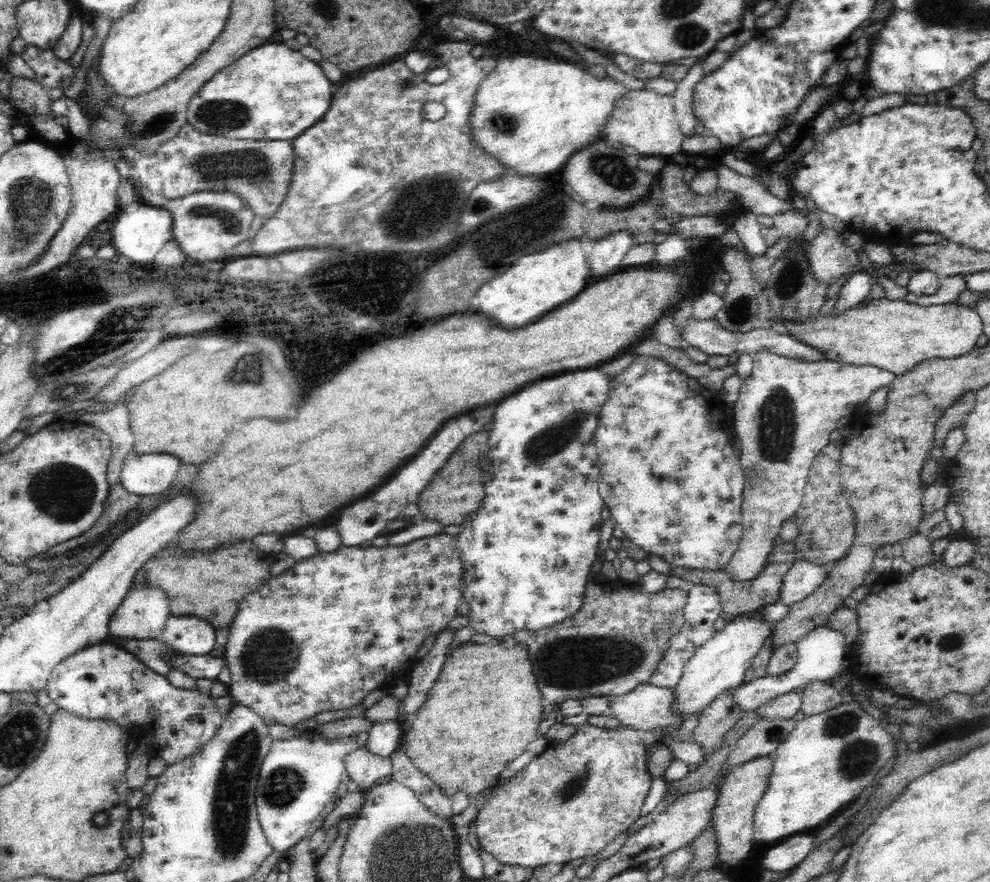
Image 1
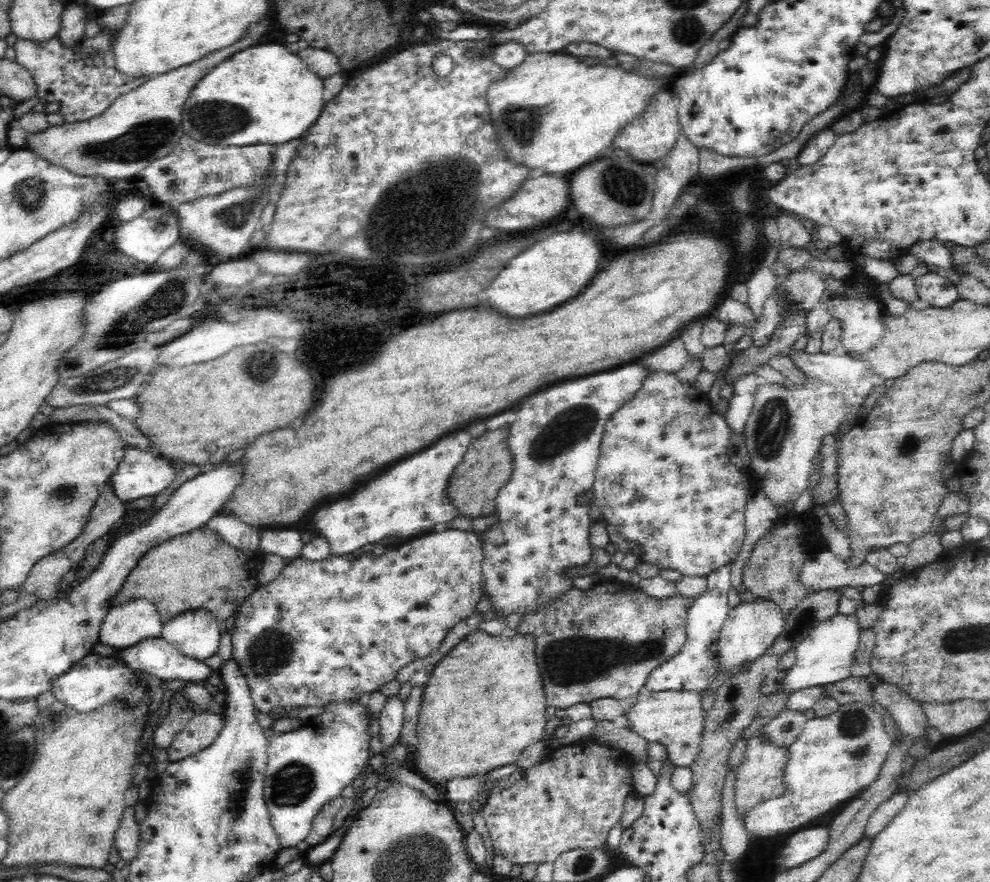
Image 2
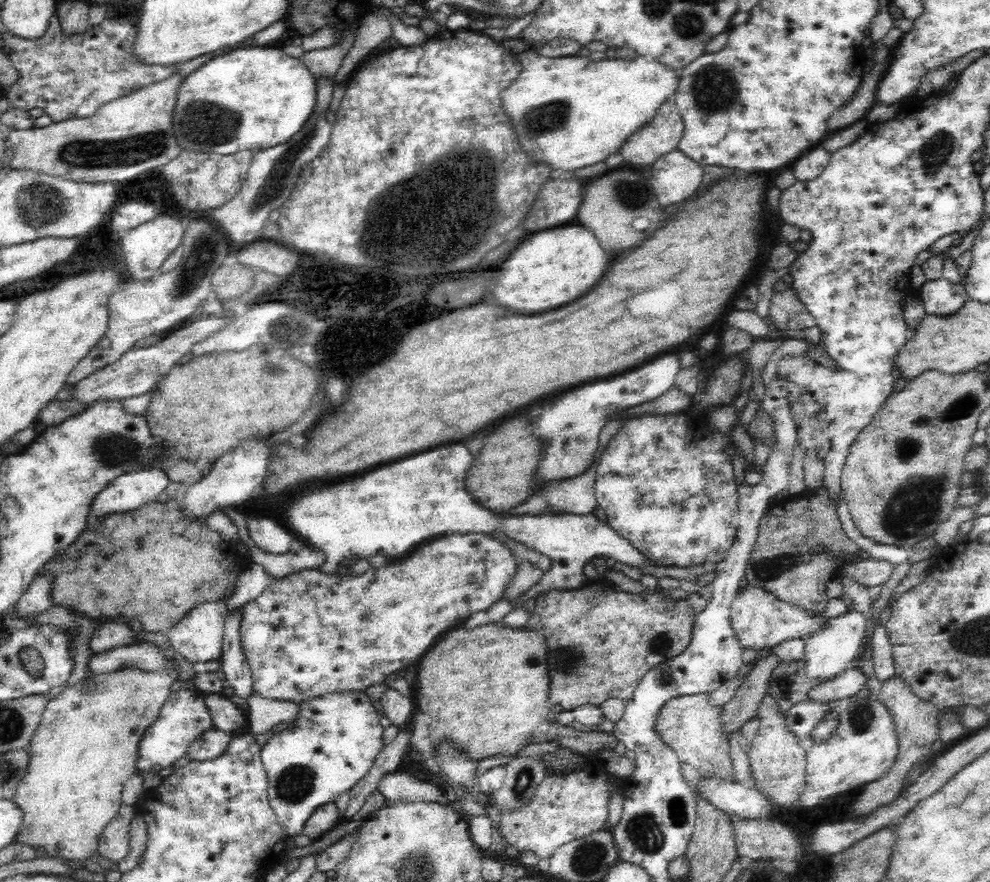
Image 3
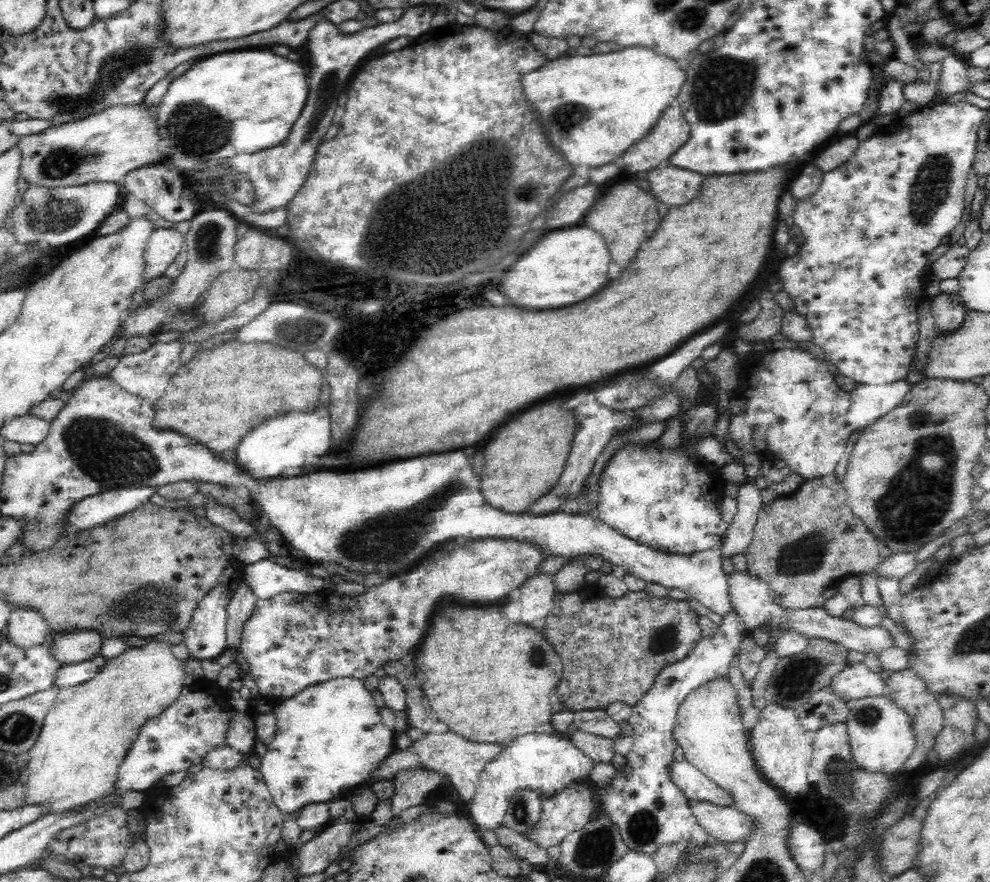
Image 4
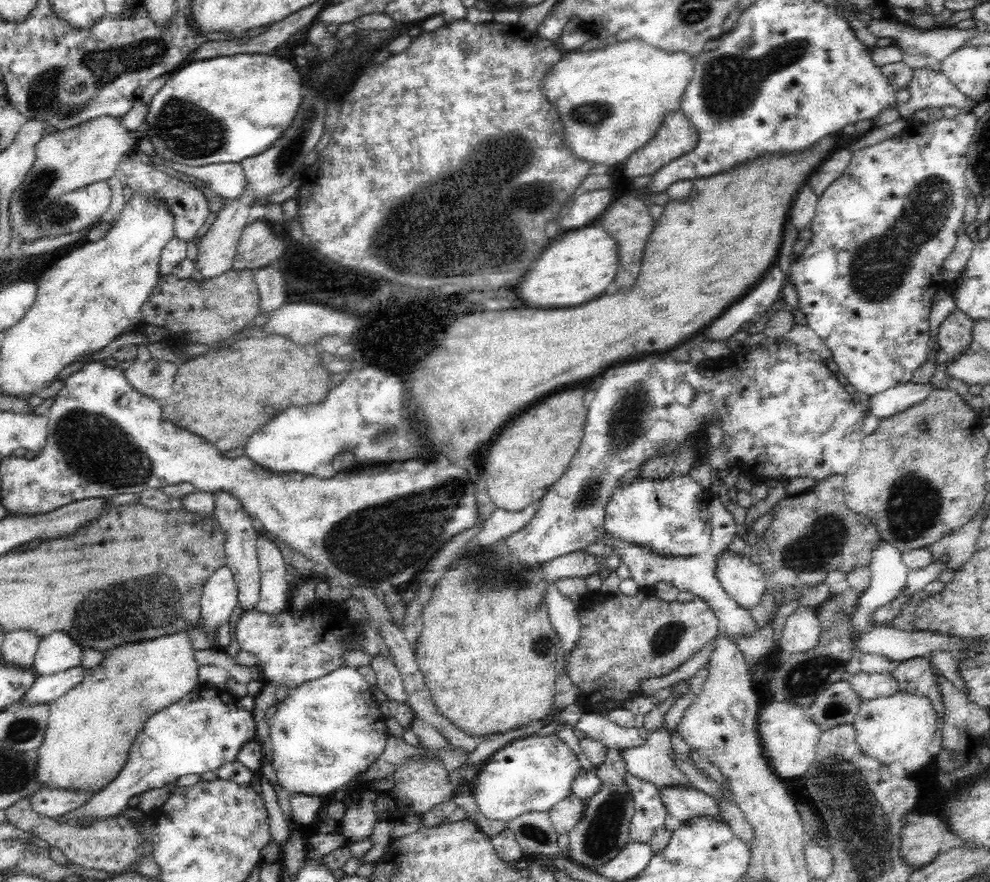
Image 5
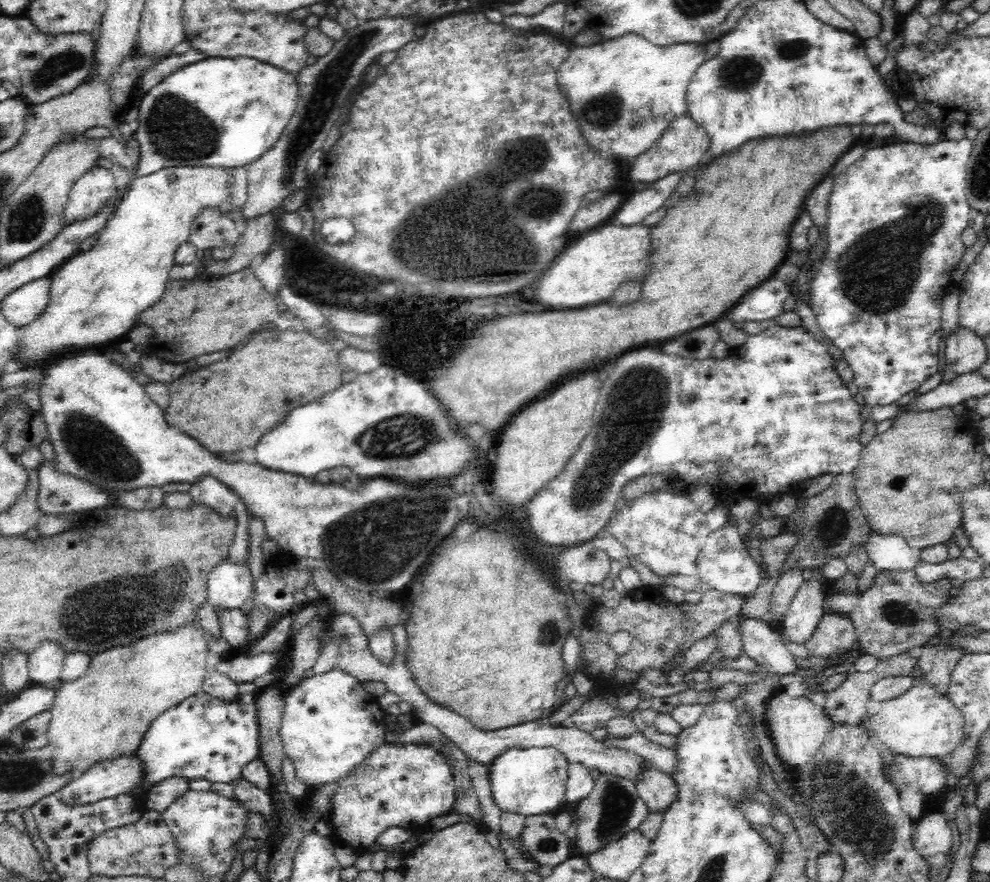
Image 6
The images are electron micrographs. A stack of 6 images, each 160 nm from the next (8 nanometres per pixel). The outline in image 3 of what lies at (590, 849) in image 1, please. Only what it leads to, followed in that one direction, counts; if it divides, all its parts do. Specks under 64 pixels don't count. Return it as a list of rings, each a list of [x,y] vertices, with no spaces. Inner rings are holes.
[[[592,753],[584,754],[584,762],[572,770],[553,770],[539,784],[532,801],[520,811],[502,811],[500,835],[506,844],[520,851],[532,851],[539,859],[549,859],[560,846],[594,832],[604,830],[608,820],[608,786],[612,786],[614,775],[608,774],[598,760],[592,760]]]

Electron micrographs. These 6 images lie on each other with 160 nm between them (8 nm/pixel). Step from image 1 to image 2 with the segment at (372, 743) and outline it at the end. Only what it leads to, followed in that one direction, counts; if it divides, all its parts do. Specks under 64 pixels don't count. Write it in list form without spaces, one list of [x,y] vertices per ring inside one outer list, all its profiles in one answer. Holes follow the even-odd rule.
[[[399,695],[387,697],[386,704],[378,716],[383,750],[391,747],[399,738],[404,722],[404,701]]]

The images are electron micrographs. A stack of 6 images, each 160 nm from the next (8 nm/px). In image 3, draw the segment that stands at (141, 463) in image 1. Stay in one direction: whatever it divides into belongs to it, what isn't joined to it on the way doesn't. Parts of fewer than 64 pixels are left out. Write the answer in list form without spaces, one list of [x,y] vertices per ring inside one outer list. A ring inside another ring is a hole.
[[[140,468],[114,478],[92,501],[89,520],[118,512],[130,512],[156,501],[171,483],[162,468]]]

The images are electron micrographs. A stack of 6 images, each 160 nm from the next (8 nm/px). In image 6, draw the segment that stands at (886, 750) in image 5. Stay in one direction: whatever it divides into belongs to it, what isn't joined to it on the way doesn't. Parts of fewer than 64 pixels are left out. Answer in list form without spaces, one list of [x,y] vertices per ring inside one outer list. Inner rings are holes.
[[[916,679],[915,683],[892,700],[884,701],[881,709],[869,716],[868,722],[873,732],[878,735],[878,740],[885,744],[888,755],[904,755],[905,759],[922,759],[922,757],[946,756],[952,752],[964,738],[964,713],[950,701],[946,692],[940,695],[936,692],[932,683],[924,682],[924,679]]]

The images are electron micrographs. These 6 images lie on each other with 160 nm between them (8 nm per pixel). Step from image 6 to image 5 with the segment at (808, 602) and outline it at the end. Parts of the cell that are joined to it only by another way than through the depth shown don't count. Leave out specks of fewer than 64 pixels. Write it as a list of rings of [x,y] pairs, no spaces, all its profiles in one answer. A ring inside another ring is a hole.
[[[798,607],[787,617],[778,641],[785,655],[808,652],[816,646],[820,636],[820,619],[815,608]]]

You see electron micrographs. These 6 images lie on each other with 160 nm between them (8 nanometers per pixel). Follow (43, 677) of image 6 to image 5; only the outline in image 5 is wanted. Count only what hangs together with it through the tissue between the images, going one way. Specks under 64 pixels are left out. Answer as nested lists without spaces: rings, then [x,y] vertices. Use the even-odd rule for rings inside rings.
[[[51,632],[41,637],[33,662],[40,676],[66,672],[79,666],[83,646],[67,632]]]

